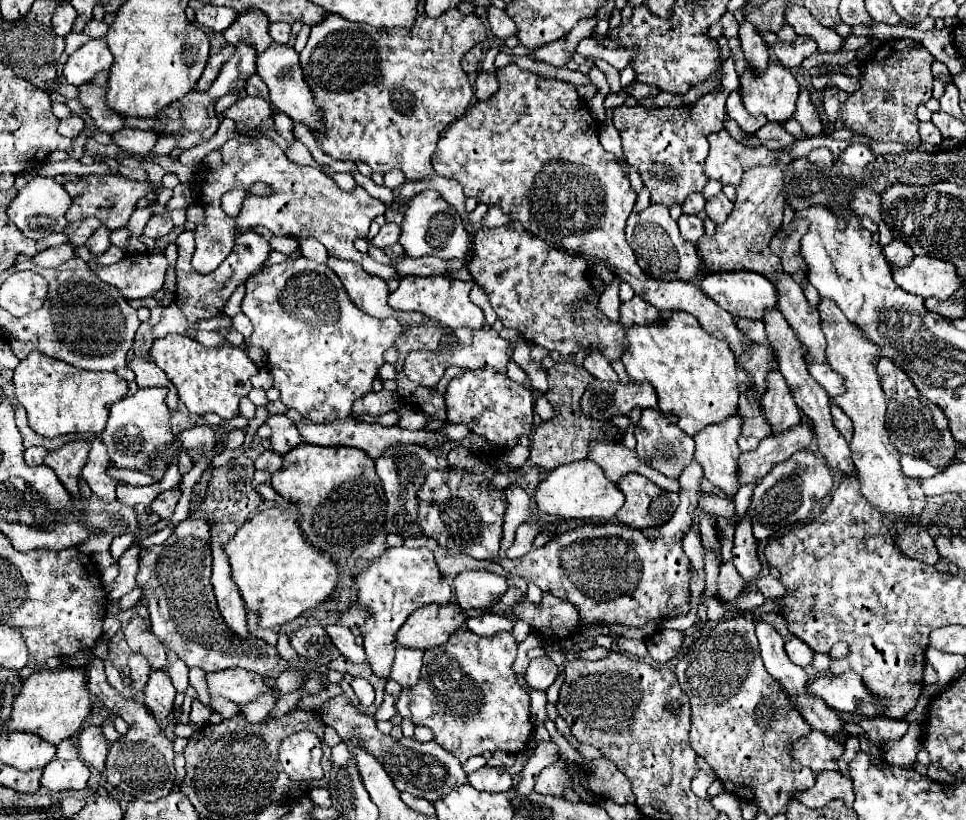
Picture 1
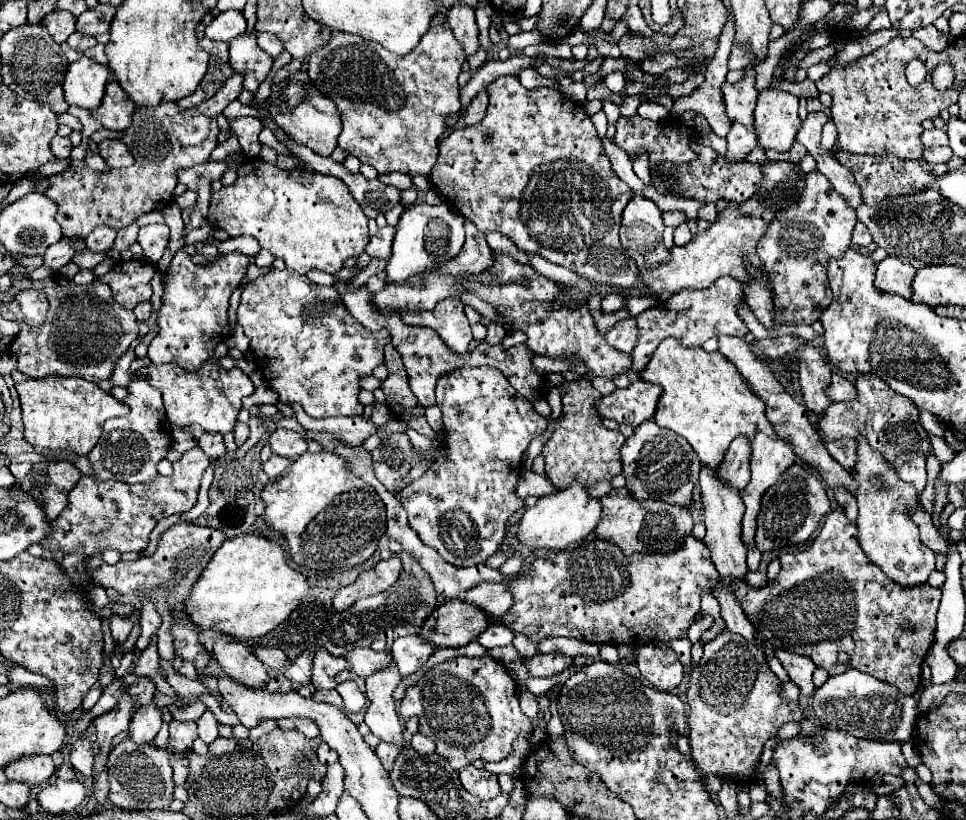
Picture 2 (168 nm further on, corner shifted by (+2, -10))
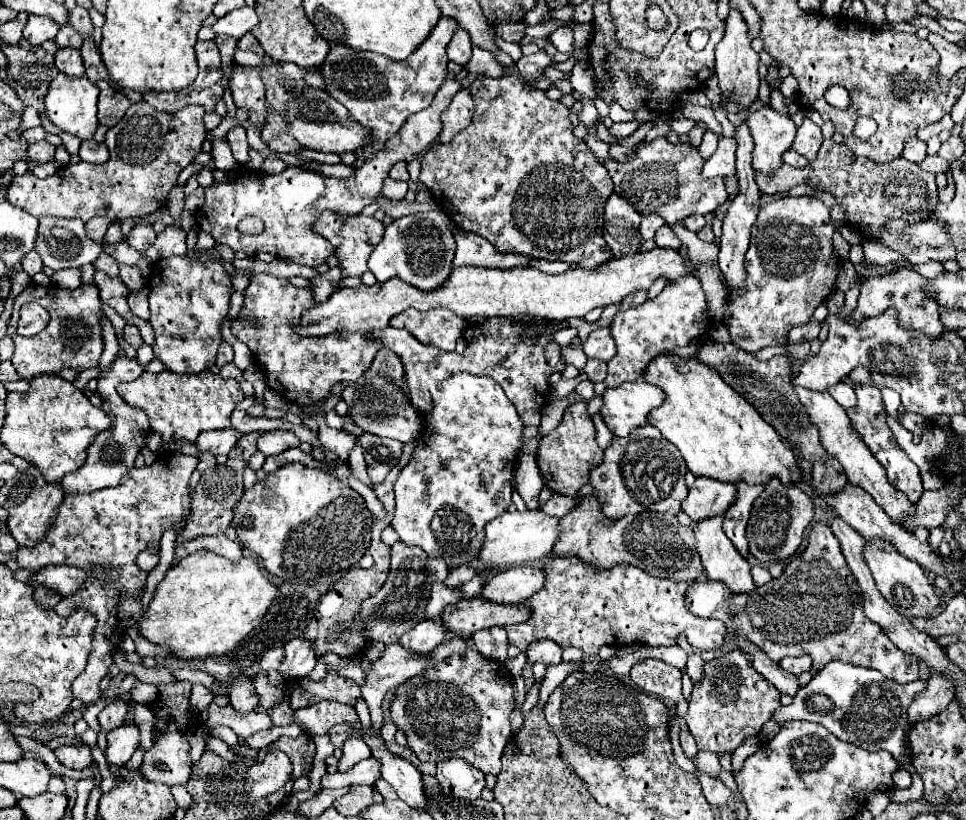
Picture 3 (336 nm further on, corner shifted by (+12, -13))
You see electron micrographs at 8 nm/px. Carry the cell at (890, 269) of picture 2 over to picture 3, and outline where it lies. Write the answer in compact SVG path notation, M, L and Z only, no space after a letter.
M905 268L889 272L889 274L883 274L883 276L867 278L859 286L861 288L859 302L857 302L857 308L853 310L853 314L849 316L849 322L853 326L859 326L865 318L879 316L885 310L895 308L899 324L903 328L907 328L907 330L919 330L919 332L923 332L923 334L927 334L931 338L939 338L939 336L943 336L945 326L939 320L939 304L933 302L935 298L931 298L931 294L927 294L925 286L927 286L927 278L919 276L913 270L905 270Z

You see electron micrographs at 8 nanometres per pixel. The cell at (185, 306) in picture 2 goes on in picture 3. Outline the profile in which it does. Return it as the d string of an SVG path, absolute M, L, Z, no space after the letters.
M171 256L151 264L149 272L149 308L151 308L151 326L155 330L153 352L171 372L177 374L199 374L209 370L215 364L217 348L221 344L221 322L229 312L231 294L235 292L231 286L231 276L223 268L219 260L197 262L189 256Z

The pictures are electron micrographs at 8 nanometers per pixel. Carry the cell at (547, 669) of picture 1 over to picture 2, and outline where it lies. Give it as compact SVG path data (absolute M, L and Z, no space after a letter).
M537 653L527 661L527 669L533 677L553 677L561 671L565 671L573 663L571 657L561 653Z

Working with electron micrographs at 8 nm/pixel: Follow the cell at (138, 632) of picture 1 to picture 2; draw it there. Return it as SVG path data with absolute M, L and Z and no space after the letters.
M139 677L131 687L129 687L129 693L133 695L137 707L143 707L143 705L149 705L151 699L155 697L155 683L151 677Z

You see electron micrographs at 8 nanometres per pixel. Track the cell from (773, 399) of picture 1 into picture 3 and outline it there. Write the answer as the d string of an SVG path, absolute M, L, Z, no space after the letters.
M739 482L737 484L737 500L725 512L723 532L733 542L733 546L741 552L743 558L749 558L749 548L747 548L747 538L745 538L745 526L749 520L749 510L753 506L753 500L763 492L763 488L765 486L749 486L745 482Z

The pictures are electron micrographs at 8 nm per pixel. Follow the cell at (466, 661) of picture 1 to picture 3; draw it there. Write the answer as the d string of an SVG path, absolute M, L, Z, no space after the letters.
M475 648L447 656L425 674L411 678L395 690L391 720L405 732L409 748L419 760L441 762L461 758L483 774L497 776L501 754L509 742L509 714L513 710L513 678L503 662L483 658Z

